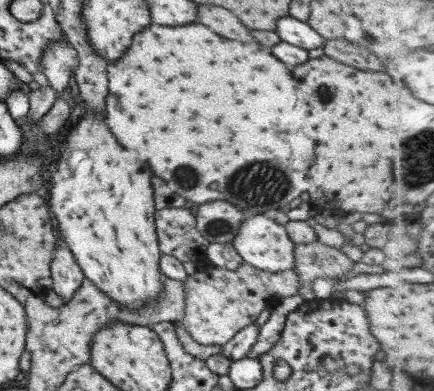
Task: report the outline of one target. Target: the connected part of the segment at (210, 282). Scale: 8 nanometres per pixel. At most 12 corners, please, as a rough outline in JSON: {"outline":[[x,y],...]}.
{"outline":[[247,262],[184,281],[182,326],[225,345],[263,309],[297,295],[294,269]]}

